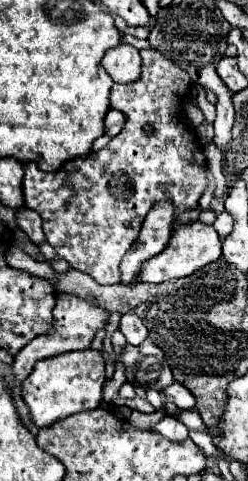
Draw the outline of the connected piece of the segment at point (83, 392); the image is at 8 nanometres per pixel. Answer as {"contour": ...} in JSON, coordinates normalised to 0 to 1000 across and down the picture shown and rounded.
{"contour":[[[286,730],[149,751],[117,788],[101,788],[85,800],[85,821],[125,854],[125,875],[141,888],[181,892],[278,863],[391,850],[415,830],[423,788],[423,751],[399,730]]]}

